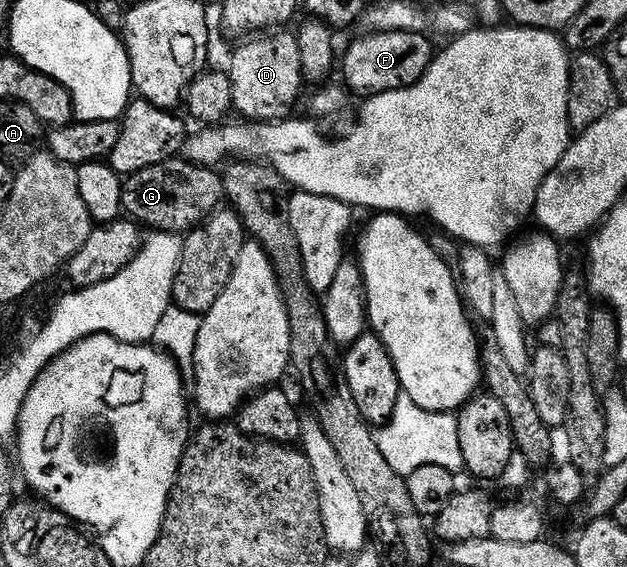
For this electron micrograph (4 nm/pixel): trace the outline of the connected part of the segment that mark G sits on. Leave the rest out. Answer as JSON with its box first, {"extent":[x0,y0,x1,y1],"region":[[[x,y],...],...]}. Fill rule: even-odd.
{"extent":[122,155,223,234],"region":[[[175,155],[168,161],[152,163],[152,167],[127,173],[122,183],[123,210],[135,222],[150,225],[146,227],[151,230],[185,234],[199,225],[206,214],[219,208],[223,200],[222,178],[214,172],[209,165],[198,165]]]}

